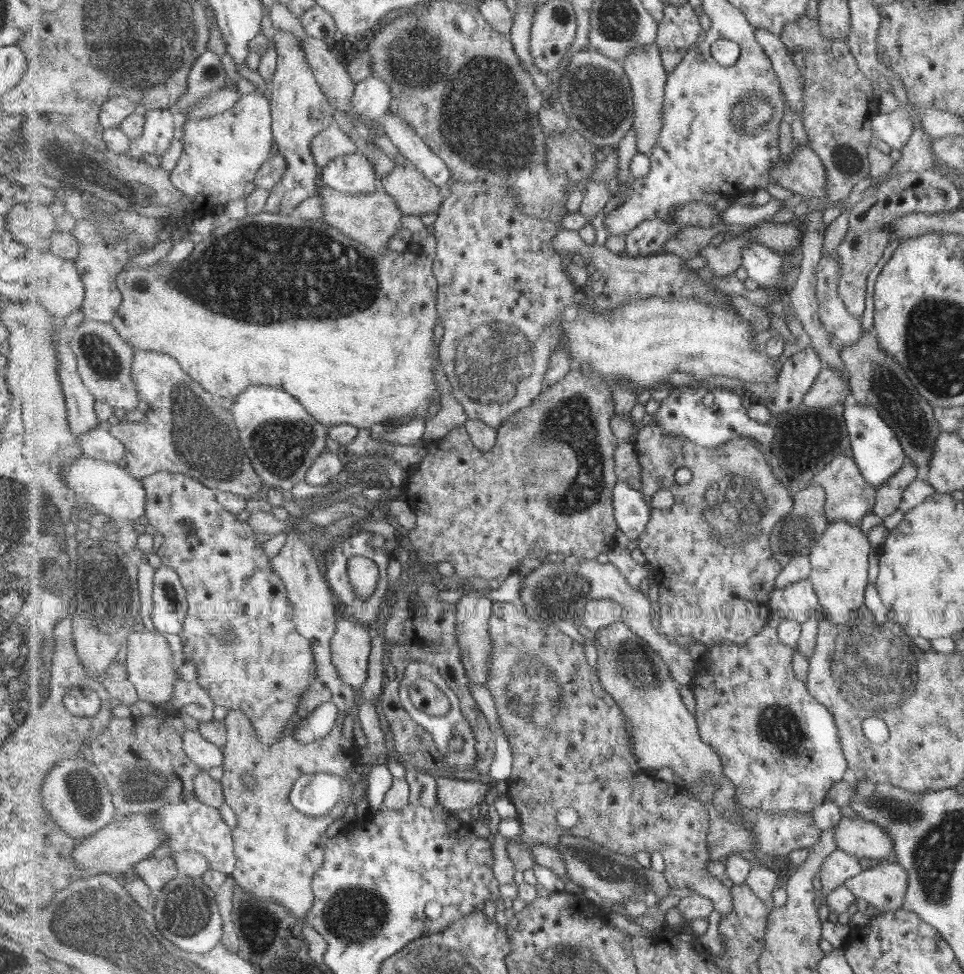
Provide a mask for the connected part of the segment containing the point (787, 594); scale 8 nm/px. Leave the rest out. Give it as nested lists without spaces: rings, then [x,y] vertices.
[[[805,579],[795,584],[791,584],[785,590],[773,592],[771,599],[773,608],[785,608],[791,612],[807,612],[815,610],[815,606],[820,604],[818,594],[811,579]]]

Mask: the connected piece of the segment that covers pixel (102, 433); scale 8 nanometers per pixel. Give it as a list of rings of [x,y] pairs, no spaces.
[[[102,423],[95,430],[89,430],[83,438],[78,440],[83,454],[87,457],[114,463],[126,458],[126,446],[109,431],[106,424]]]

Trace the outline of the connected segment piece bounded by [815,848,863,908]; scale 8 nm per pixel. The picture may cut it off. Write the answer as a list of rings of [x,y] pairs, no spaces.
[[[839,848],[833,851],[824,859],[821,870],[817,874],[821,889],[815,891],[815,907],[818,908],[818,905],[829,896],[831,891],[845,885],[849,878],[862,872],[863,866],[861,866],[859,857],[846,853]]]

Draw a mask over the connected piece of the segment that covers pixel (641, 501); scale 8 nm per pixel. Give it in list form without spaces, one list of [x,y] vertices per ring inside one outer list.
[[[625,481],[614,489],[613,508],[620,530],[630,539],[640,539],[652,520],[652,508],[640,490],[633,490]]]

